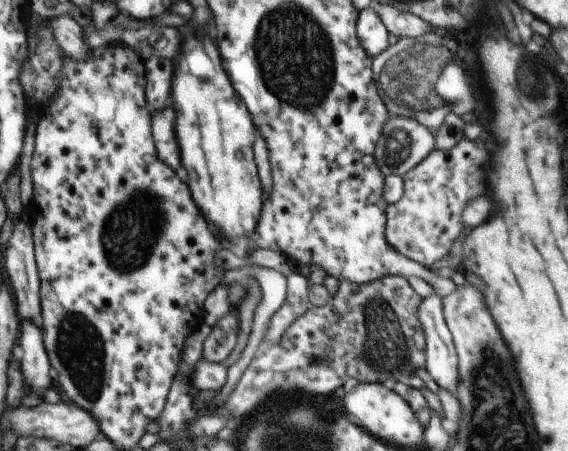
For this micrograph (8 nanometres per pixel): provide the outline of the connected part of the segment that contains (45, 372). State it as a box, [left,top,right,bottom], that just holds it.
[20,321,55,405]

